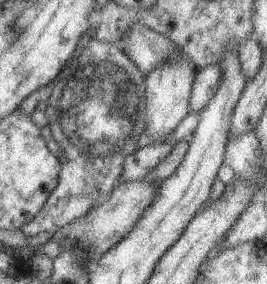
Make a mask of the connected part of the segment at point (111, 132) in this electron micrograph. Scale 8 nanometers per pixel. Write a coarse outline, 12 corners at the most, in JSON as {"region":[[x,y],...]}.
{"region":[[90,37],[43,110],[57,184],[19,230],[99,205],[145,130],[145,77]]}

